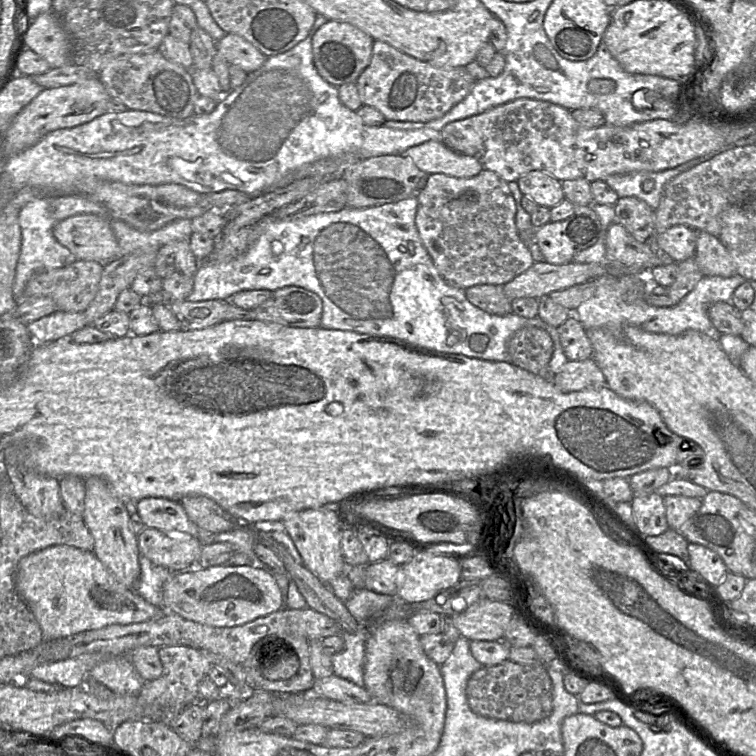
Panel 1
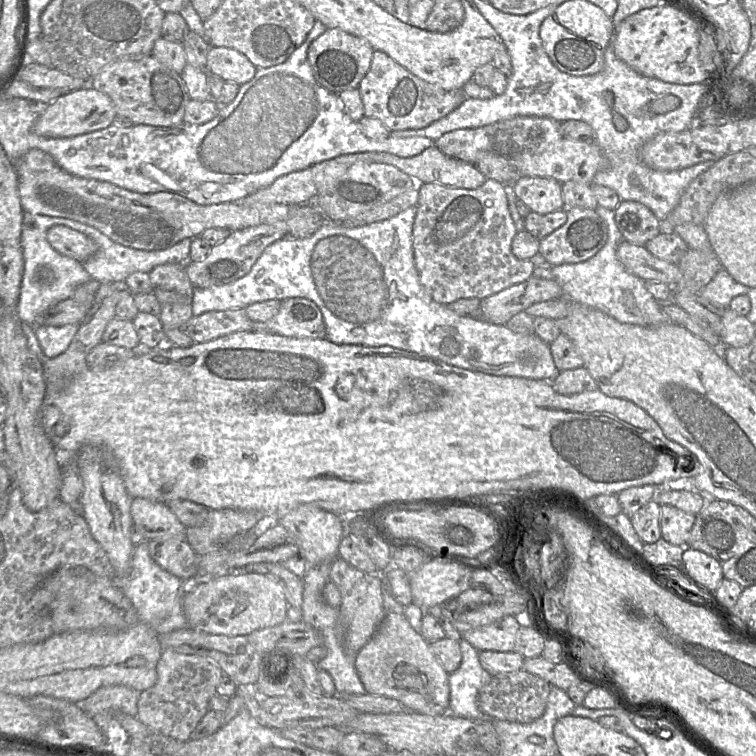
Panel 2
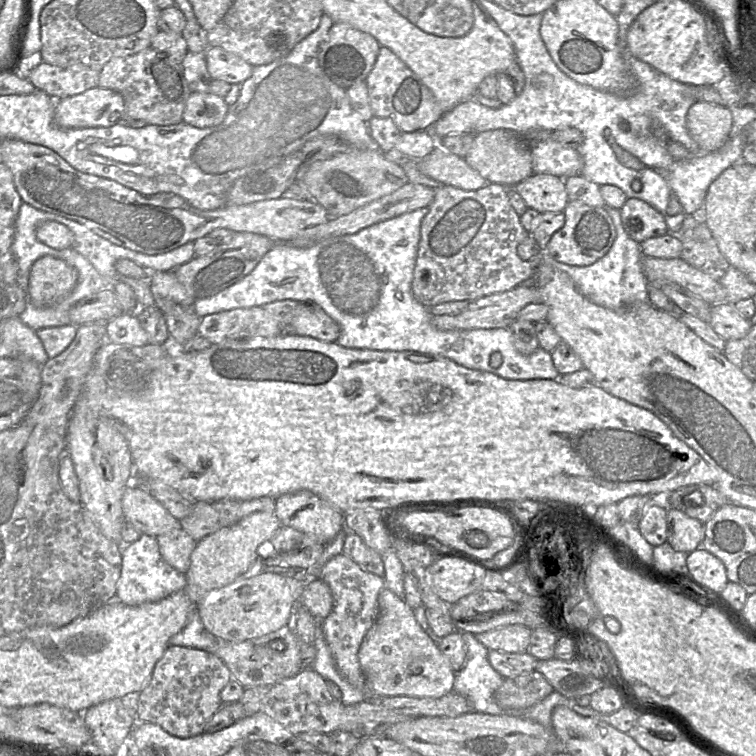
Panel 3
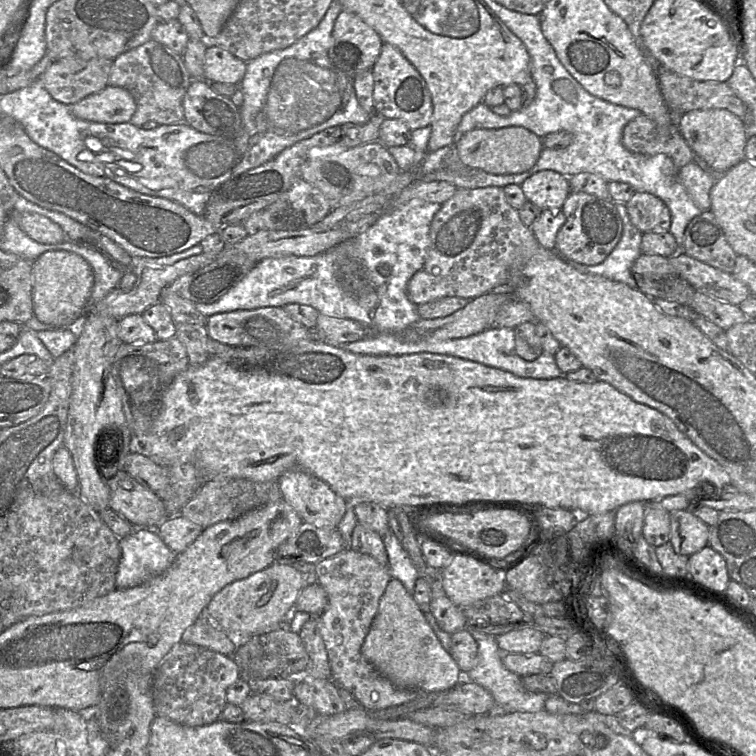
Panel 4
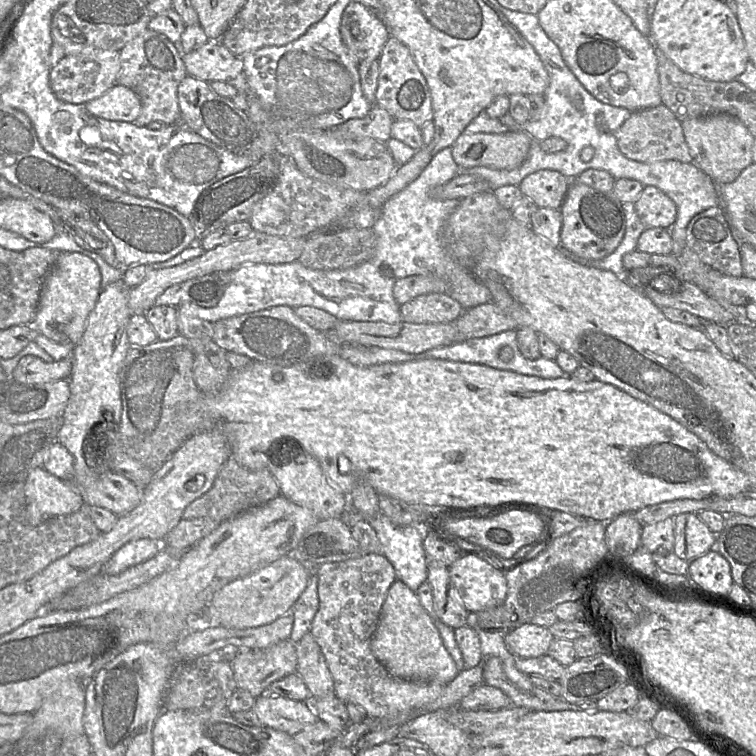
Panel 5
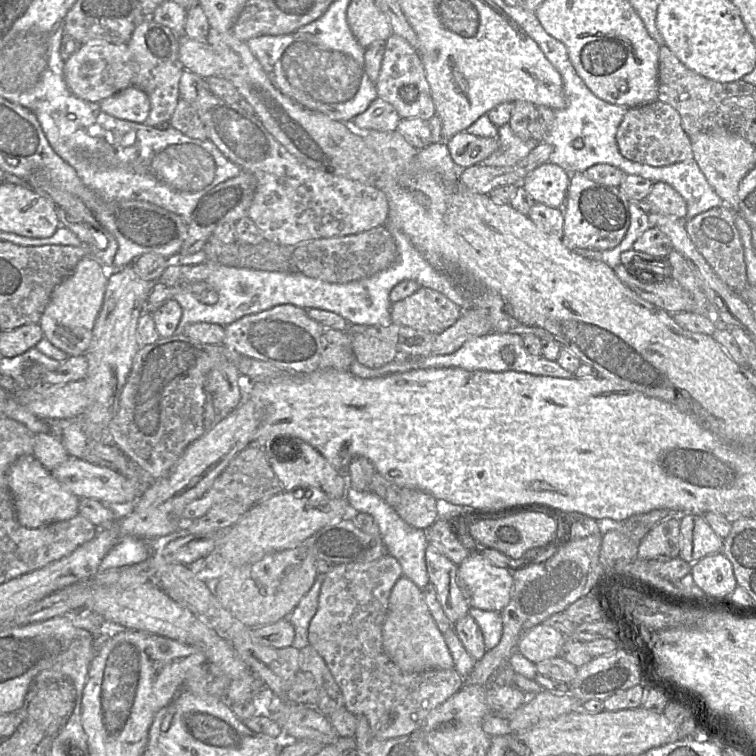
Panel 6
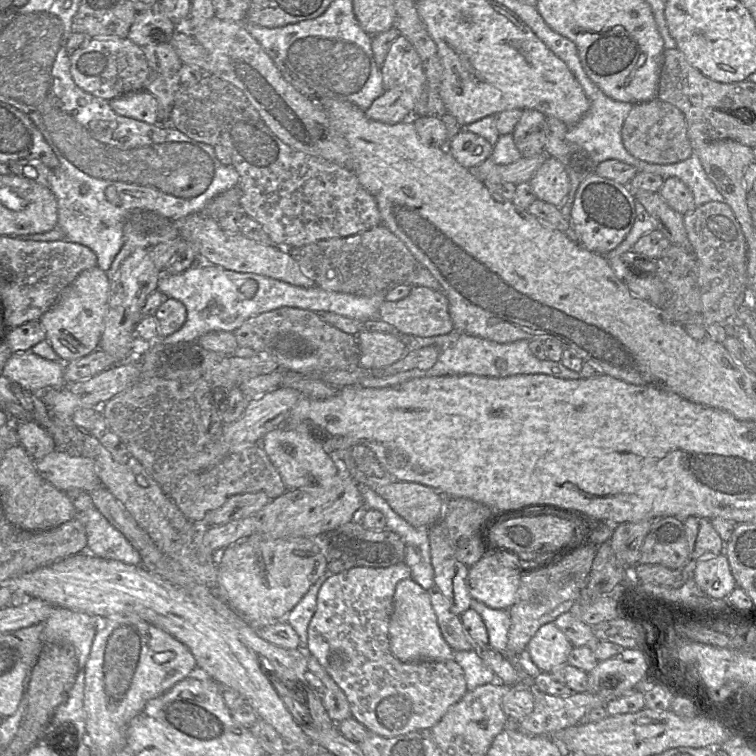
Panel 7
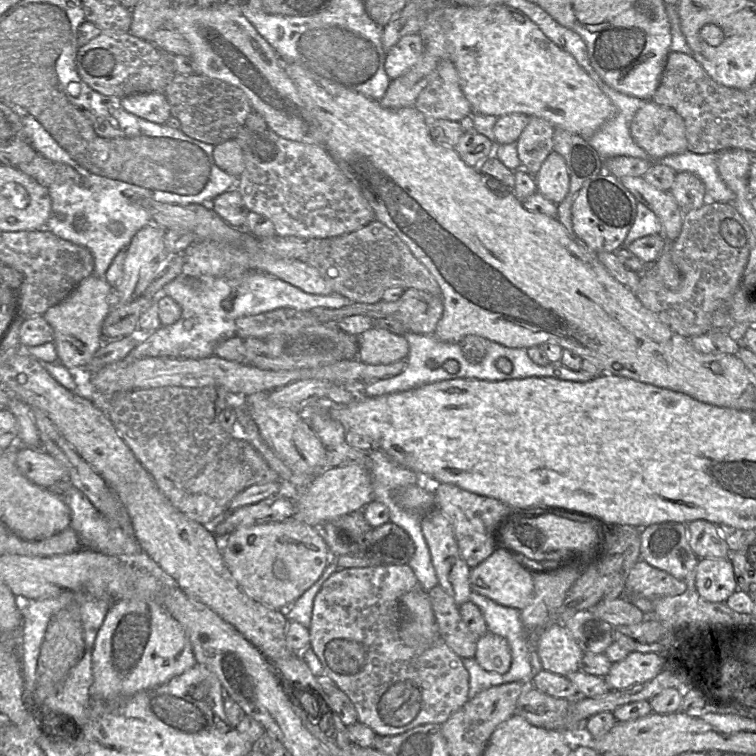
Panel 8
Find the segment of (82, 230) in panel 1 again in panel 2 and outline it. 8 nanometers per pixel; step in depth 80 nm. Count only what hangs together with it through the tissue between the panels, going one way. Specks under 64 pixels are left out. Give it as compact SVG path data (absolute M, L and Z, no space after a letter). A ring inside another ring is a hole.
M64 225L52 226L47 232L47 240L56 251L81 263L97 251L93 239Z

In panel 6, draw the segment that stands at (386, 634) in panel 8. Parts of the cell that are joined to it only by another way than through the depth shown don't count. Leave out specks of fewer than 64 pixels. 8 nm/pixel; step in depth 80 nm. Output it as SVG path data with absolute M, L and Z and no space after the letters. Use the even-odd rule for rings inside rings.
M387 554L371 562L336 564L326 573L319 593L318 609L309 625L309 644L325 660L344 696L346 709L367 718L373 735L388 740L418 732L436 707L456 694L464 679L455 668L434 669L418 673L402 671L383 649L382 627L388 601L395 582L403 575L398 560Z

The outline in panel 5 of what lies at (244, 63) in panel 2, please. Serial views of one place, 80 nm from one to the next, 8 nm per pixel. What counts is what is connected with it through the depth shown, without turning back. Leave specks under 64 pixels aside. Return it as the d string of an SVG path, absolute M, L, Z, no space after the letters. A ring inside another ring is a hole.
M218 40L210 41L195 51L182 55L189 75L211 83L232 81L243 71L242 57L237 57Z

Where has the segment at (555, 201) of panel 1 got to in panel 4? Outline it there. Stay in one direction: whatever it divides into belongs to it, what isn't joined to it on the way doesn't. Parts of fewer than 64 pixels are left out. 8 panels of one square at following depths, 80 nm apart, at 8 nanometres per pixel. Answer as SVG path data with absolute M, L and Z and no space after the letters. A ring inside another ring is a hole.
M542 170L533 174L520 188L526 200L540 210L561 210L571 193L569 178L551 170Z

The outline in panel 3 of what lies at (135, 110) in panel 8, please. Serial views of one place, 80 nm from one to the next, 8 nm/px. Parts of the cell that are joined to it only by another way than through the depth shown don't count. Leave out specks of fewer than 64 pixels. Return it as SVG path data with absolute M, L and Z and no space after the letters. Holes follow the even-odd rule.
M99 87L57 100L54 113L55 123L62 128L109 127L125 119L122 96Z

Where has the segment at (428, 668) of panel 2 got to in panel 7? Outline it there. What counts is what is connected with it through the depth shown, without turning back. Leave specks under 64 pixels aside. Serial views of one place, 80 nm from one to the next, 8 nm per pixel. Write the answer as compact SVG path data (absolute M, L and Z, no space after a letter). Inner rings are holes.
M411 578L401 580L396 585L388 636L392 654L402 662L444 661L454 658L455 651L441 634L428 592Z

